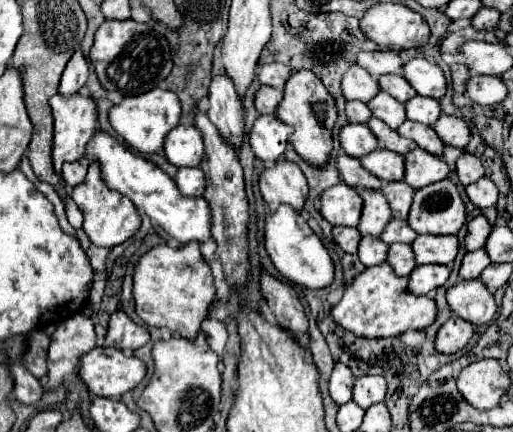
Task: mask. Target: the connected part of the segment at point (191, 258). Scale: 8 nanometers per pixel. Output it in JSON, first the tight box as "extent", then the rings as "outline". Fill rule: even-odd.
{"extent":[134,243,216,339],"outline":[[[188,243],[188,247],[172,249],[168,245],[154,245],[148,253],[140,257],[134,267],[134,303],[138,317],[152,327],[168,327],[186,339],[194,339],[200,331],[204,317],[208,315],[210,303],[216,297],[212,285],[210,265],[202,259],[198,243]]]}

